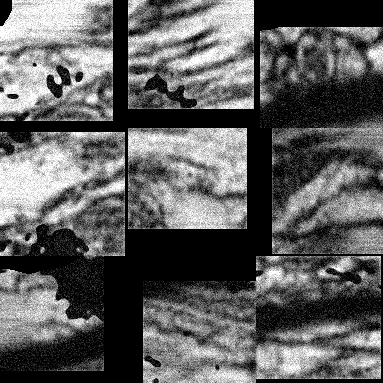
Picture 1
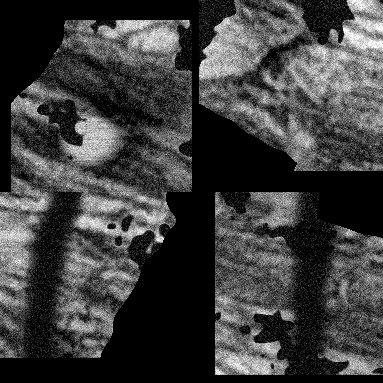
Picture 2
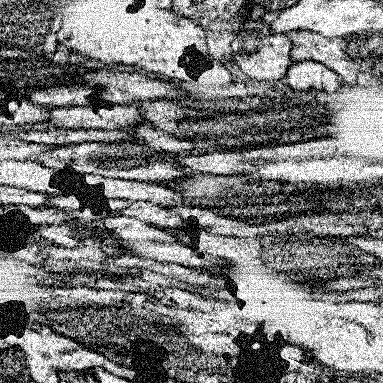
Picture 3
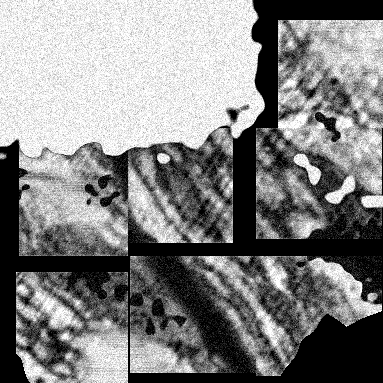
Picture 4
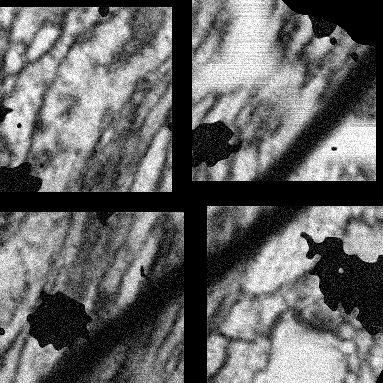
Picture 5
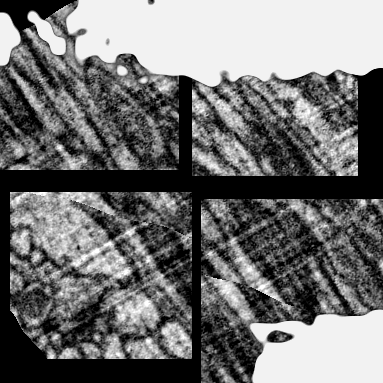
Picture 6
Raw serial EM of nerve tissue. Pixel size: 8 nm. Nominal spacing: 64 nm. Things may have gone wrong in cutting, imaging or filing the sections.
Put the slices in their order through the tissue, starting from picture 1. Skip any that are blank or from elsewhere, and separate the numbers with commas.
1, 5, 6, 3, 2, 4

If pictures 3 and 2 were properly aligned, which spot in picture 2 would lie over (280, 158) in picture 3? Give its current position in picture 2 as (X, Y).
(149, 128)

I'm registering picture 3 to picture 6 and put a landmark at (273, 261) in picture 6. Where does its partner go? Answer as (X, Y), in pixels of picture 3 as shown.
(251, 196)

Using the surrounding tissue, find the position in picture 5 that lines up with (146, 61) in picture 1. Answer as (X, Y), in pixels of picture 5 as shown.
(200, 104)

